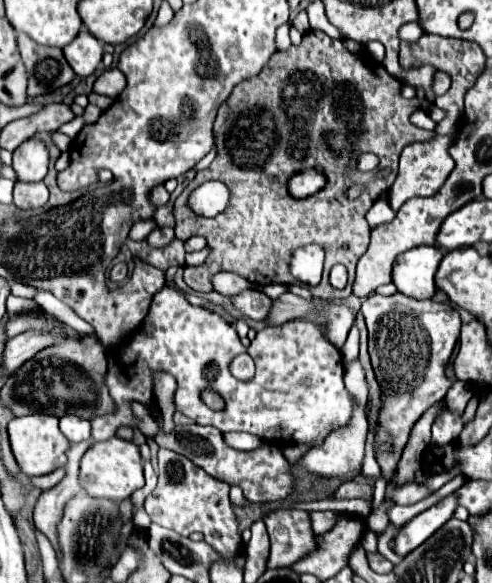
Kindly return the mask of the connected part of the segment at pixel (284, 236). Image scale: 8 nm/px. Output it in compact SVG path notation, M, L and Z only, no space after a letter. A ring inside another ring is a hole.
M309 31L309 33L303 37L301 45L297 45L297 47L289 47L287 51L281 51L281 53L279 53L279 51L273 53L269 65L267 65L267 67L265 67L257 77L253 77L253 79L243 81L241 85L237 85L237 87L233 89L233 93L229 95L229 105L227 105L227 101L225 101L225 103L219 107L217 121L215 121L215 145L217 145L217 157L213 159L213 163L211 163L205 171L199 171L199 173L197 173L197 177L189 183L189 187L183 191L183 195L179 195L177 201L175 201L175 211L173 211L173 213L175 213L175 221L177 221L177 225L175 225L175 235L177 235L177 239L189 239L189 237L193 237L193 235L201 235L201 237L207 239L207 247L211 249L211 253L209 253L209 257L205 259L203 265L197 265L197 267L185 267L185 283L187 283L193 291L209 293L209 291L213 291L213 289L211 289L211 277L213 277L215 273L219 273L219 271L233 271L233 273L245 277L249 283L253 283L253 285L261 285L261 287L263 287L263 285L269 285L269 283L295 285L297 281L295 281L293 275L289 273L289 257L291 257L291 251L293 251L295 247L301 247L301 245L317 243L317 245L321 245L321 247L325 249L327 255L325 255L325 271L323 271L323 279L321 279L321 283L317 285L317 289L311 289L311 295L313 295L313 297L321 297L321 299L345 299L345 297L349 297L349 295L351 295L351 285L353 285L353 279L355 279L355 265L357 265L359 257L367 251L367 245L369 245L369 233L371 233L371 227L369 227L369 223L367 223L367 219L365 219L365 213L371 209L371 205L377 201L377 197L379 197L383 191L387 191L387 189L391 187L391 183L395 181L397 163L399 163L399 155L401 155L403 147L409 145L409 143L415 143L415 141L427 141L427 139L431 139L431 137L435 135L433 131L415 129L415 125L409 121L409 115L411 115L417 107L419 107L419 99L417 99L417 97L411 99L411 101L403 99L403 95L401 95L401 83L399 83L395 77L391 77L391 75L385 71L385 67L383 67L381 63L377 63L377 61L367 53L365 45L361 45L361 43L357 43L357 41L351 41L351 39L331 39L331 37L325 35L323 31ZM323 135L331 135L333 141L329 141L329 143L325 145ZM363 151L371 151L371 153L375 153L375 155L379 157L379 169L391 167L391 173L389 173L385 179L381 179L381 181L373 181L373 173L375 173L375 171L369 171L369 173L361 173L361 171L357 171L355 163L357 163L357 157L359 157ZM309 167L321 167L321 169L325 171L325 175L327 175L327 185L325 185L325 189L321 189L321 191L317 191L315 195L305 197L305 199L295 199L295 197L291 197L289 191L287 191L287 181L289 181L289 177L295 175L295 173L299 173L299 171L303 171L303 169L309 169ZM211 179L225 183L225 185L229 187L231 197L229 197L229 205L227 205L227 209L225 209L223 213L219 213L219 215L213 217L213 219L201 219L201 217L197 217L197 215L189 209L189 195L191 195L189 191L197 189L201 183L211 181ZM351 183L367 183L367 191L365 191L365 195L361 195L361 197L355 199L355 201L345 199L343 193L345 193L345 189L347 189ZM345 243L349 245L347 249L343 249ZM335 263L343 263L343 265L347 267L347 271L349 271L349 283L347 283L347 287L345 287L343 291L337 291L337 289L333 289L333 287L329 285L329 269L331 269Z

